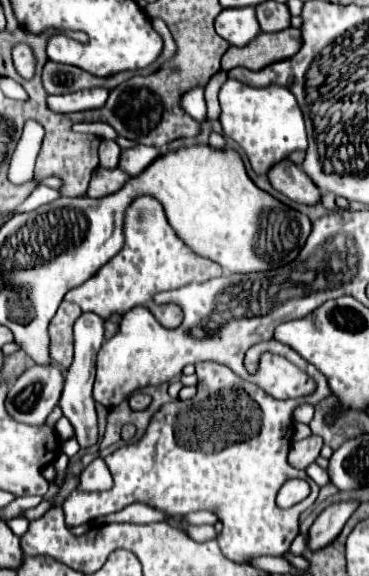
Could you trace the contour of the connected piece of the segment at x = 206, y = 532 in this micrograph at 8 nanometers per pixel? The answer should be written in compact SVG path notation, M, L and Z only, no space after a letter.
M180 521L180 525L186 529L186 533L188 533L194 541L210 541L210 539L216 539L216 529L214 529L212 525L194 527L194 525L186 525L184 521Z

